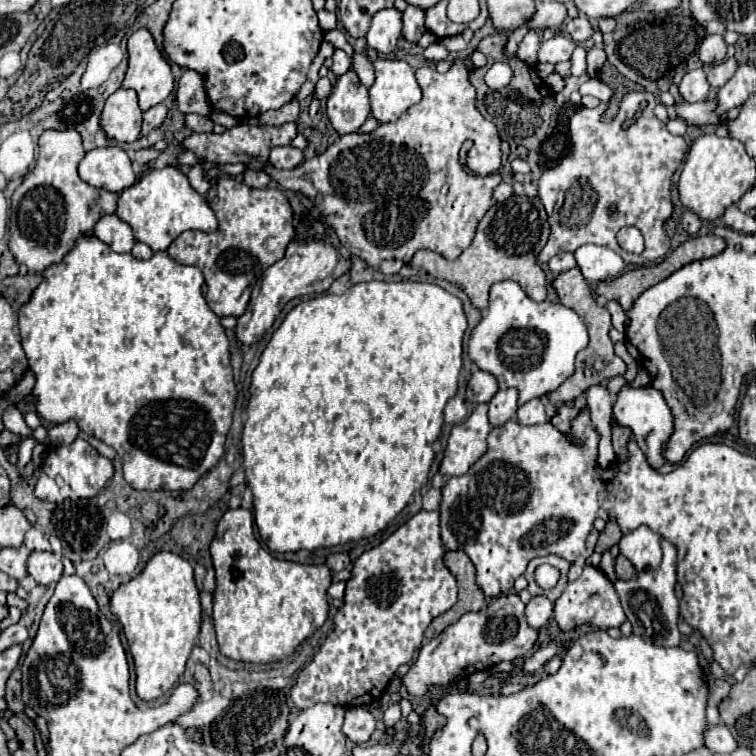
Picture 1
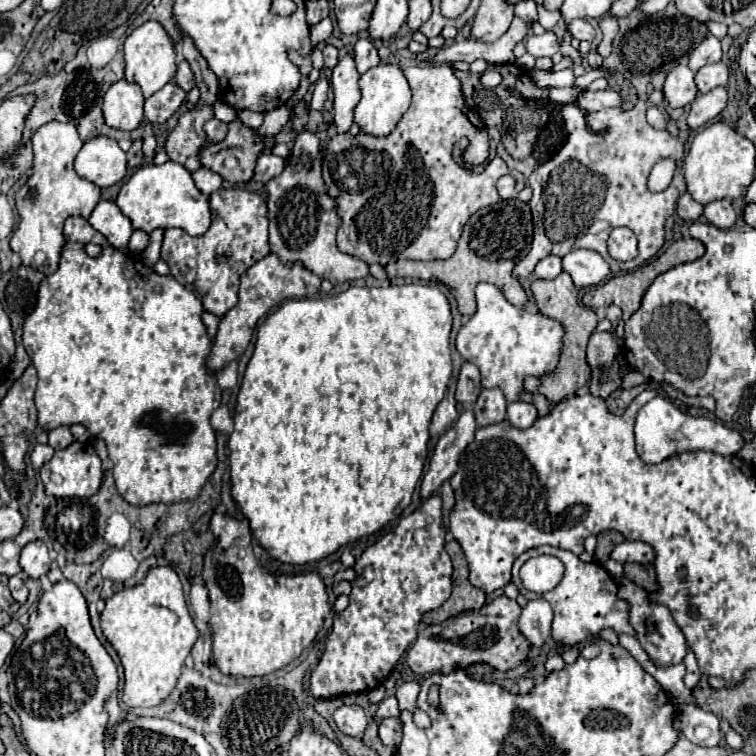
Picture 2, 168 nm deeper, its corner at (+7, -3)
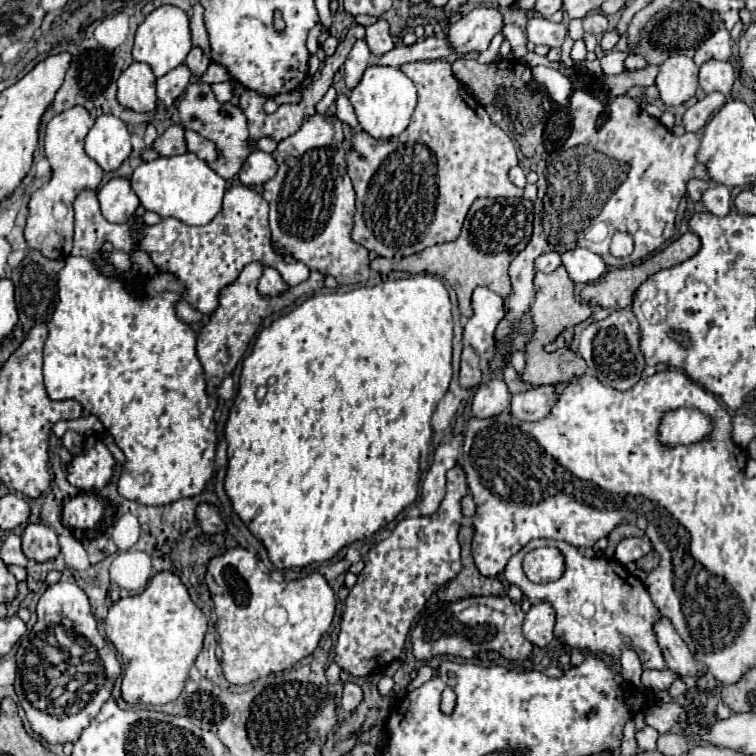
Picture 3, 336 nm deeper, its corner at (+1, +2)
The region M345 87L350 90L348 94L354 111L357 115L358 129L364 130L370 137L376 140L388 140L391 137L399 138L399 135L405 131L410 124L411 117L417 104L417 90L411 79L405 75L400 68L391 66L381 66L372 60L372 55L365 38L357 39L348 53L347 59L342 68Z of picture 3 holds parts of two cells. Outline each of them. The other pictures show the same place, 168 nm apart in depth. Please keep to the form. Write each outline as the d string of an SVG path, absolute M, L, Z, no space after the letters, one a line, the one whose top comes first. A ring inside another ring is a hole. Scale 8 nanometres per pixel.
M365 38L357 39L348 53L342 68L343 80L348 90L354 89L361 81L364 71L370 64L374 63L372 55Z
M372 63L363 73L361 81L348 94L357 115L358 129L376 140L399 138L410 124L417 104L417 90L411 79L400 68Z

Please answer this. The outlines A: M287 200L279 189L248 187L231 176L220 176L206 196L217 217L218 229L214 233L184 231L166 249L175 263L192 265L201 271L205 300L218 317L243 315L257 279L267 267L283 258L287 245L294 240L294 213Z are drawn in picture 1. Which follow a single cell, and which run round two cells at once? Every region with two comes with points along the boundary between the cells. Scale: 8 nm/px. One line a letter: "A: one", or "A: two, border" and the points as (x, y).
A: one

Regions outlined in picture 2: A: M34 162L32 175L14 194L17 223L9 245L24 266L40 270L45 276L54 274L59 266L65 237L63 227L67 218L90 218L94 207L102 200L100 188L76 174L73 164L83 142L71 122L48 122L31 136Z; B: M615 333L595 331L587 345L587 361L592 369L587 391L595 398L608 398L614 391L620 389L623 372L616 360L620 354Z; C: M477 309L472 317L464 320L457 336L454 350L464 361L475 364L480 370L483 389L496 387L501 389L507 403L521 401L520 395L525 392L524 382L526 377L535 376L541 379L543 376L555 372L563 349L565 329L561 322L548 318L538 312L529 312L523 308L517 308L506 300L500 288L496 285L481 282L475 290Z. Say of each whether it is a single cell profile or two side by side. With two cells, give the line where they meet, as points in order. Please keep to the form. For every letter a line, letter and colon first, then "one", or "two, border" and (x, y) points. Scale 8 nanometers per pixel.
A: one
B: one
C: one

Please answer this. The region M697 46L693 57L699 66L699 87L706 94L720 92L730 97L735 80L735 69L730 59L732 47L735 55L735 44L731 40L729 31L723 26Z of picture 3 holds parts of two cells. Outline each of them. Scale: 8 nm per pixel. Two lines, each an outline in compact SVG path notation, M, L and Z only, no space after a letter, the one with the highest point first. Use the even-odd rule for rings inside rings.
M723 26L705 39L705 41L697 46L696 54L693 57L697 66L702 66L711 60L727 61L732 59L732 47L735 55L735 44L731 40L729 31Z
M711 60L699 66L699 87L706 94L720 92L730 97L735 80L732 61Z

